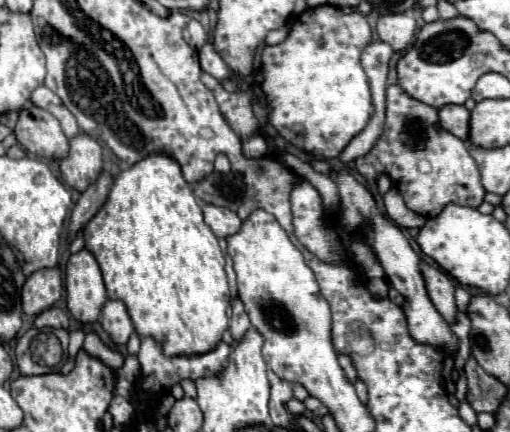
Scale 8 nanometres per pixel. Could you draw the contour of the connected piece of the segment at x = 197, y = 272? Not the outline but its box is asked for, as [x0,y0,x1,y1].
[84,154,230,354]

